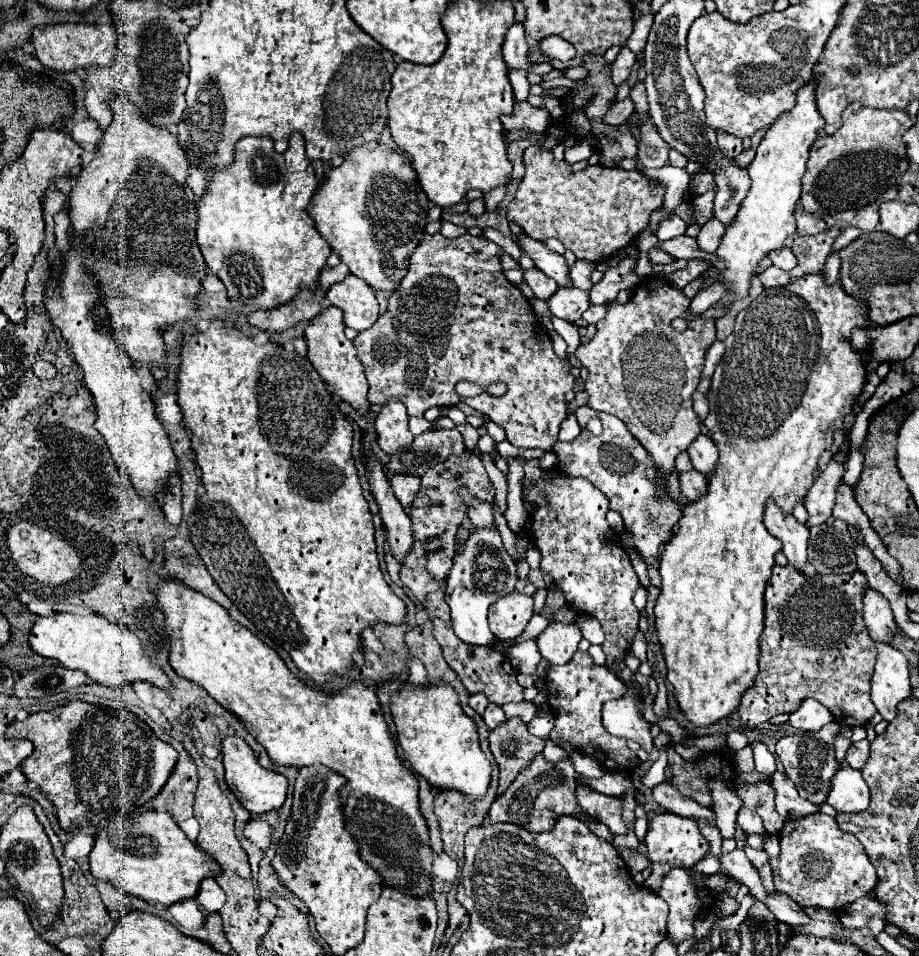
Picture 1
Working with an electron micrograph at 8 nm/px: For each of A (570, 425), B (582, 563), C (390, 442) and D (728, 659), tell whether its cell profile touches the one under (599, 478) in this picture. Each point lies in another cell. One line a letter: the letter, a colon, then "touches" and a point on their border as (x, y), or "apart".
A: touches (577, 435)
B: touches (590, 483)
C: apart
D: touches (677, 523)

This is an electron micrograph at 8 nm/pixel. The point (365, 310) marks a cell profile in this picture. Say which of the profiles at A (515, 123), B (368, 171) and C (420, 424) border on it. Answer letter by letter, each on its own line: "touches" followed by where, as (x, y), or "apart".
A: apart
B: touches (364, 281)
C: apart

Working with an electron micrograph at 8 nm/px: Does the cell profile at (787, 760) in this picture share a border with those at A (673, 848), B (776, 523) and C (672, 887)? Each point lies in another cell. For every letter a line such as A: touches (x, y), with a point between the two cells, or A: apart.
A: apart
B: apart
C: apart

